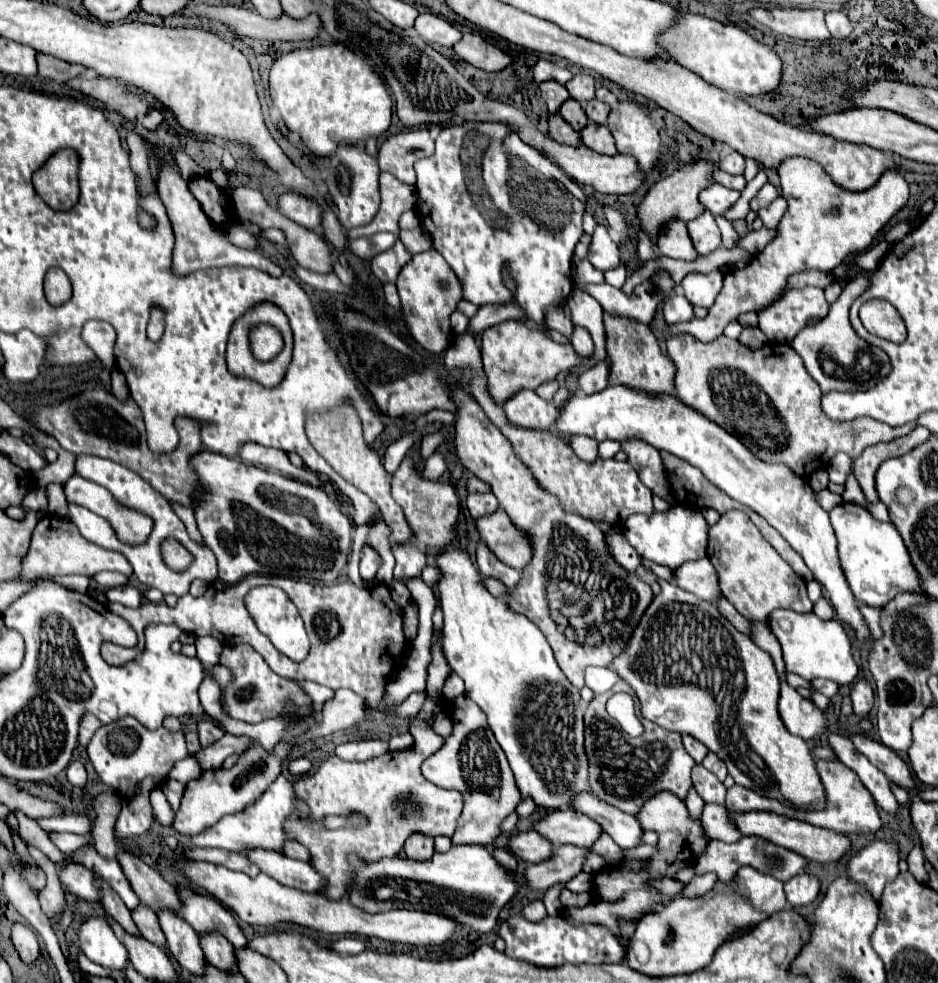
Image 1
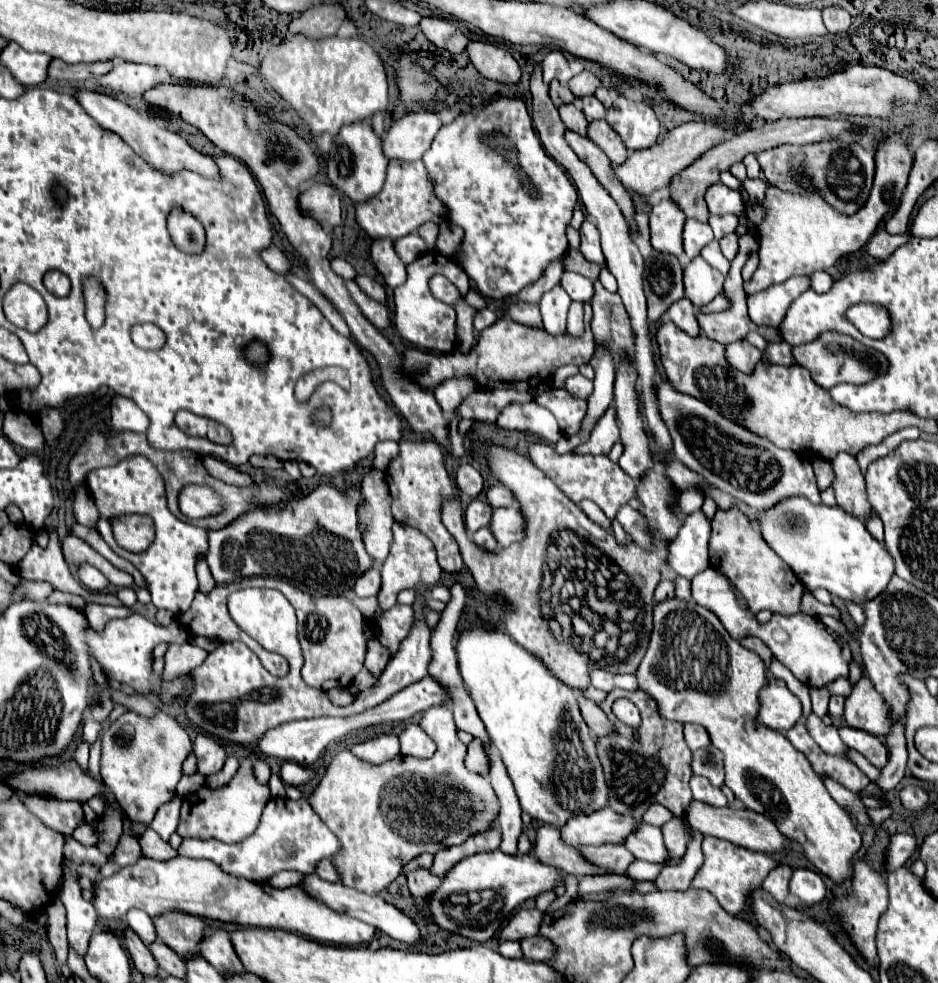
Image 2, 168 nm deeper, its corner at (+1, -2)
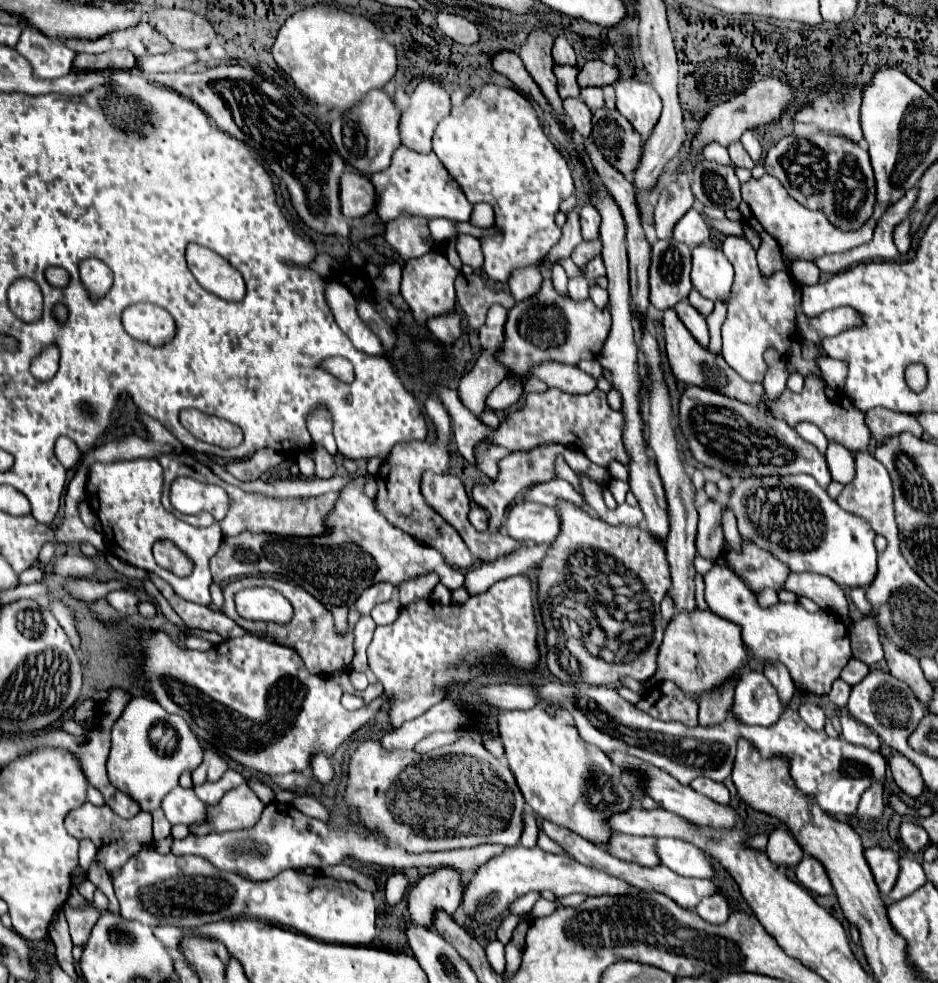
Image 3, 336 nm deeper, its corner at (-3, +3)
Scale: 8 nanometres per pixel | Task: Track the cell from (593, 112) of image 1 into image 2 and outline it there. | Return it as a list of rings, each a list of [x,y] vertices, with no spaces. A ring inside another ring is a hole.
[[[594,95],[582,97],[580,103],[582,103],[582,111],[584,111],[584,115],[586,115],[588,119],[604,119],[606,109],[604,109],[604,105],[602,105]]]

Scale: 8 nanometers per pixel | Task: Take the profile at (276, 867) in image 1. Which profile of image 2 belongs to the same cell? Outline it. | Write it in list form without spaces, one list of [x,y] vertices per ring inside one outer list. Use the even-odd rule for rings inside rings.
[[[306,875],[302,887],[308,891],[308,893],[314,893],[314,897],[318,897],[320,901],[324,901],[328,907],[340,911],[340,913],[348,913],[350,917],[356,917],[360,921],[366,921],[370,925],[374,925],[376,929],[380,929],[382,933],[390,935],[392,939],[398,939],[406,945],[418,945],[422,943],[422,935],[420,935],[420,929],[418,925],[408,917],[404,915],[398,907],[386,903],[382,897],[378,895],[366,895],[366,893],[360,893],[356,889],[350,889],[346,885],[340,885],[340,883],[328,883],[328,881],[322,881],[318,875]]]

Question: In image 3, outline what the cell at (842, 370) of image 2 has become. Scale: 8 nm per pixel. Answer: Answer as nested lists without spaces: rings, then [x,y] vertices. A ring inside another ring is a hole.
[[[818,356],[816,358],[816,364],[822,372],[822,378],[826,380],[826,384],[830,388],[836,388],[840,390],[844,386],[844,380],[846,380],[846,372],[848,372],[848,362],[844,360],[836,360],[832,356]]]

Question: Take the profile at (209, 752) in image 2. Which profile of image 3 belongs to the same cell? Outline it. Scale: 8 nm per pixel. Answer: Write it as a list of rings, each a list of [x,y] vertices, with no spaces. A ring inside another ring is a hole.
[[[204,748],[204,760],[202,764],[192,772],[194,784],[204,784],[204,782],[216,782],[224,776],[228,770],[228,762],[212,748]]]

